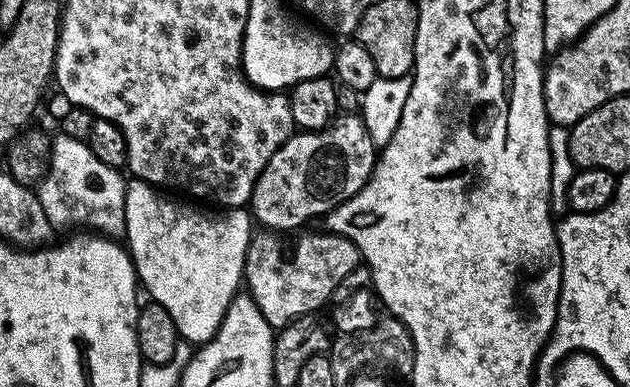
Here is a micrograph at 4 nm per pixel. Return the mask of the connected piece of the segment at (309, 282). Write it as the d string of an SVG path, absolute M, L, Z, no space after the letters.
M259 230L252 235L243 274L246 291L253 302L257 302L261 314L265 314L265 322L269 322L273 330L278 330L299 316L318 313L318 308L330 301L341 278L360 264L361 257L357 246L349 242L349 238L320 230L312 236L301 237L288 260L278 260L271 253L271 236L272 233L267 230Z

